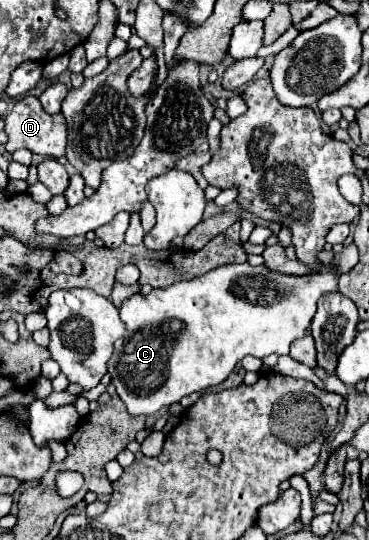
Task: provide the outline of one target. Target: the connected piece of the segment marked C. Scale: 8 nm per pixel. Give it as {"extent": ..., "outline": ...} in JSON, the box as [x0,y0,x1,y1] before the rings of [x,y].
{"extent":[107,262,337,416],"outline":[[[245,262],[223,264],[207,274],[195,276],[193,280],[171,284],[161,290],[153,288],[147,296],[133,294],[121,306],[121,320],[125,322],[127,334],[115,342],[113,356],[109,358],[107,368],[111,382],[131,416],[155,414],[191,392],[221,384],[247,354],[261,360],[269,354],[289,354],[291,342],[305,336],[309,330],[309,322],[317,310],[317,300],[335,290],[337,276],[327,270],[309,276],[289,276],[273,272],[263,264],[251,266]]]}

